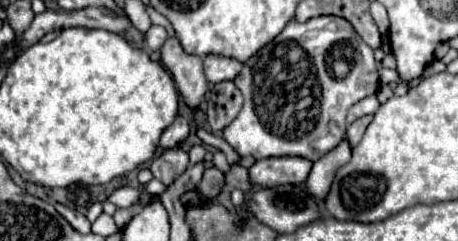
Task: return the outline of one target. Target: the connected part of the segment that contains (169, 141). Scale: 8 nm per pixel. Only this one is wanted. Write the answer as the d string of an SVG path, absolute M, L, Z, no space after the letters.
M178 115L178 117L174 119L174 123L162 133L162 137L160 137L160 147L164 147L164 149L176 147L176 145L180 145L184 139L188 139L188 133L190 133L188 121Z

